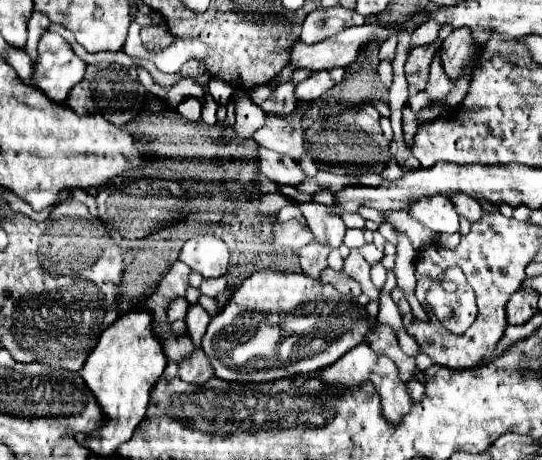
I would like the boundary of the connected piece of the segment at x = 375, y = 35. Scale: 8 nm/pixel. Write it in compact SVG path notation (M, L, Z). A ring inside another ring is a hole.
M364 24L348 28L328 40L322 40L318 44L302 44L300 40L292 44L290 48L290 60L288 64L296 68L310 68L316 70L330 70L338 66L352 64L366 42L370 40L386 40L386 30L376 24Z

